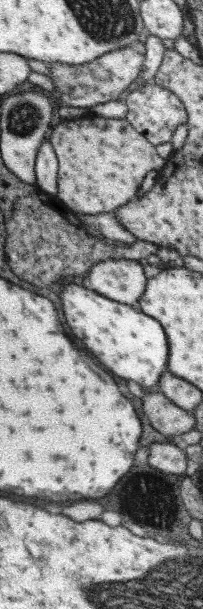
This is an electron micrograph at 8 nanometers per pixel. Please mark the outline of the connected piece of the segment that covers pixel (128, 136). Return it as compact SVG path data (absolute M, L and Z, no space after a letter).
M87 115L85 118L67 119L54 126L50 144L58 160L58 200L73 212L102 214L116 210L134 198L142 178L150 170L163 171L165 160L156 154L140 133L136 134L125 119L107 119Z

